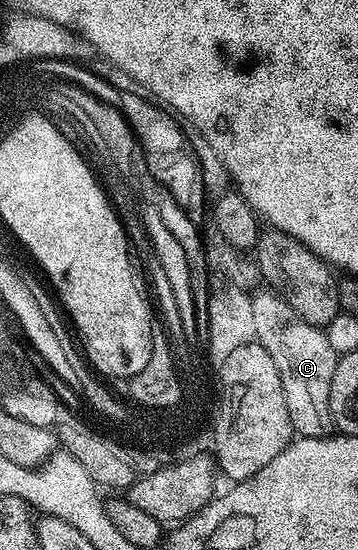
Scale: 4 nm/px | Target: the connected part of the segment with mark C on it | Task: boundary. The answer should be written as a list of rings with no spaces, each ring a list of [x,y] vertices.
[[[273,290],[258,296],[252,322],[253,339],[272,354],[272,362],[276,362],[276,370],[280,370],[284,402],[288,402],[288,418],[295,433],[315,440],[330,436],[335,431],[330,413],[332,374],[336,374],[340,356],[332,350],[325,331],[319,325],[304,322],[304,318],[300,318],[300,314]]]

